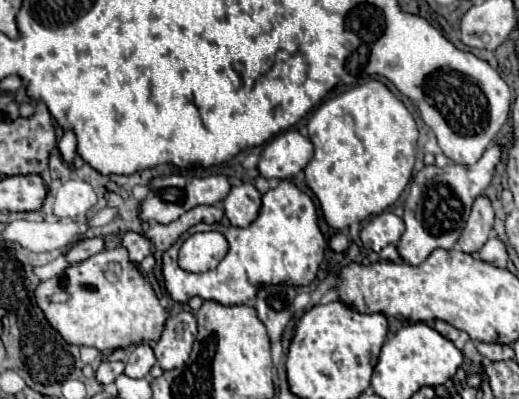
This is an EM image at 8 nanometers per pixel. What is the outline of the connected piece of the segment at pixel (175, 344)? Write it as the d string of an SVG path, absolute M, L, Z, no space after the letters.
M181 311L177 315L169 315L161 339L155 345L157 363L165 371L181 367L191 353L195 335L197 335L197 319L193 313Z

